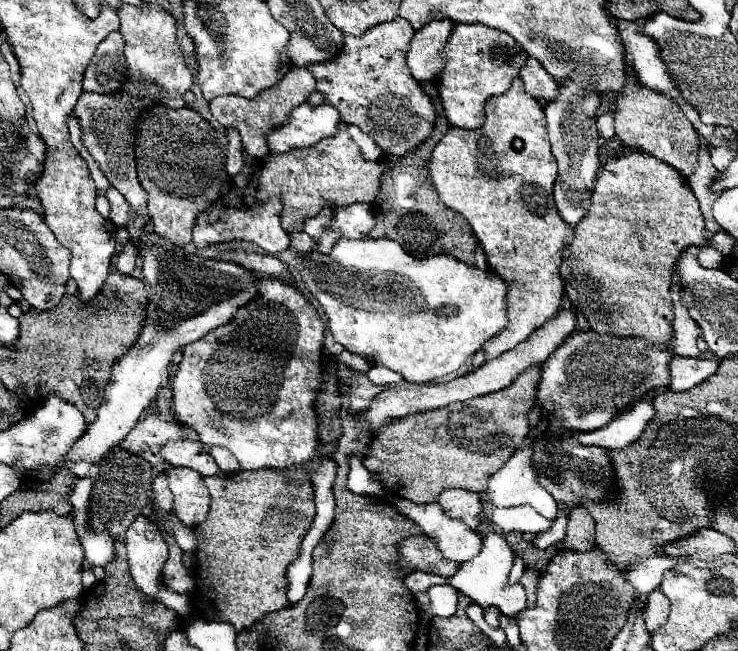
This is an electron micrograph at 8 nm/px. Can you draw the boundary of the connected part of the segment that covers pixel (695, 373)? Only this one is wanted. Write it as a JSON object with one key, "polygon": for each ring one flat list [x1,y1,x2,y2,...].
{"polygon":[[674,356,668,364,670,370,670,384,668,390,684,392,702,384,710,374,716,372,716,362,710,358,682,358]]}

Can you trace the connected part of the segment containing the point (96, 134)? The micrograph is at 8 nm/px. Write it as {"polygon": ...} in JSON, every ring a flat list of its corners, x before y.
{"polygon":[[142,2,140,6,120,4,120,34,126,40,126,62,128,80,122,92,112,96,82,92,74,114,82,128,82,144,88,148,92,158,98,162,110,184,128,200,136,218,128,222,128,230,138,238,140,230,146,226,146,192,140,188,134,162,134,122,138,114,154,104,166,104,170,108,184,108,184,92,192,86,192,74,184,64,184,54,176,44,176,20,158,4]]}

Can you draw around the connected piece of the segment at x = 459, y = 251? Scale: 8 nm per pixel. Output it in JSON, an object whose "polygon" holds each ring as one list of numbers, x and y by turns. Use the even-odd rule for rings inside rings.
{"polygon":[[420,82,422,90,430,96,432,106,436,110,436,120,434,120,434,132,430,140,424,144,412,148,408,156,384,156,382,160,388,164,388,172,384,172,380,194,376,196,374,202,374,216,376,216,376,226,368,234,370,238,390,238,396,240,404,250,408,250,412,256,424,258,424,256,436,256,436,254,450,254,460,258,464,264,474,266,474,252,478,248,478,242,468,226,468,222,462,218,462,214,446,208,440,204,438,194,434,192,434,186,430,184,428,178,428,160,432,154,432,148,438,144,438,140,444,136,448,130,448,120,444,122,444,110,440,96,436,92,434,82]]}

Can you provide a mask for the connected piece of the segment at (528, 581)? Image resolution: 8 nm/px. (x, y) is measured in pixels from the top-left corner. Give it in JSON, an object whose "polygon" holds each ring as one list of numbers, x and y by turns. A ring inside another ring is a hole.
{"polygon":[[526,570,520,584,526,588,526,596,528,596,528,608,534,608,536,604,536,584,538,584,540,574,534,570]]}

